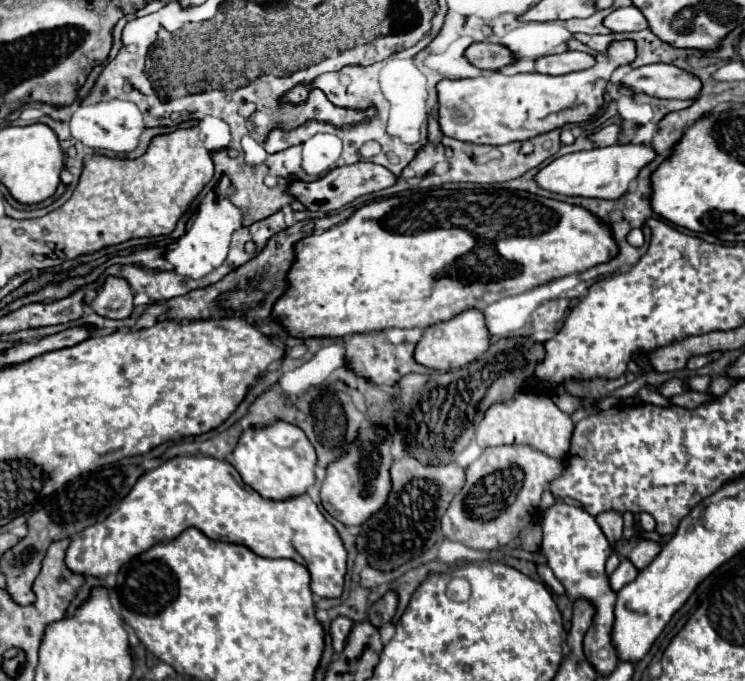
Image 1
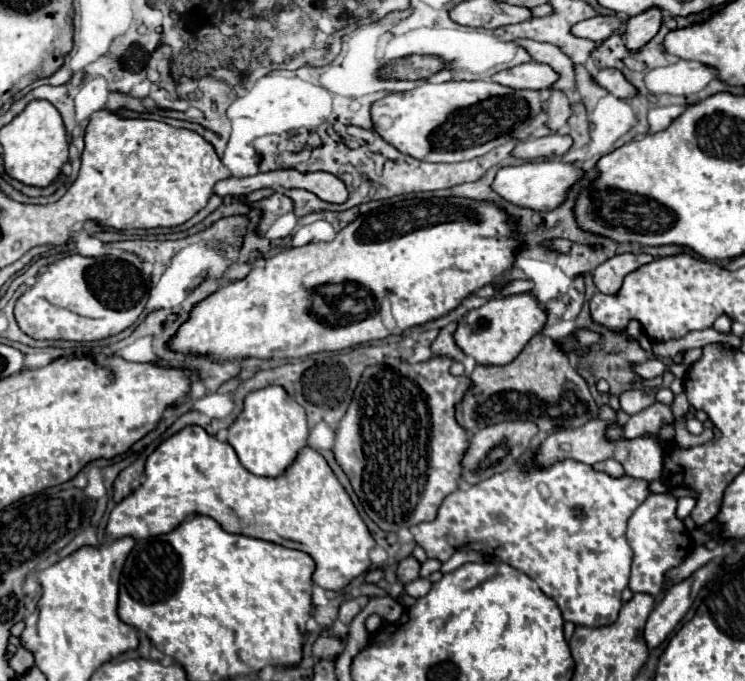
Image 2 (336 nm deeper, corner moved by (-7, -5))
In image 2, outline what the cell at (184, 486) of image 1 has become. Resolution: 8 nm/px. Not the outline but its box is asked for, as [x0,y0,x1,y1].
[106,426,376,590]

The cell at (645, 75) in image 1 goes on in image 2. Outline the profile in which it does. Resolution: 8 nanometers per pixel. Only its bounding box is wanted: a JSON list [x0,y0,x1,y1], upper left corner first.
[592,68,636,98]

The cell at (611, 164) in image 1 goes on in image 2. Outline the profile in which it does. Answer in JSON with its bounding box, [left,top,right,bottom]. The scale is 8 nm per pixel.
[490,158,582,212]

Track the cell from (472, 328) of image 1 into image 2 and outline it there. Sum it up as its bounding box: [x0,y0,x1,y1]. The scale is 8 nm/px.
[456,294,546,364]

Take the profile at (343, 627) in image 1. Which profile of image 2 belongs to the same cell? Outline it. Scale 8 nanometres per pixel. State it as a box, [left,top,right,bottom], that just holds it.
[338,596,368,624]

